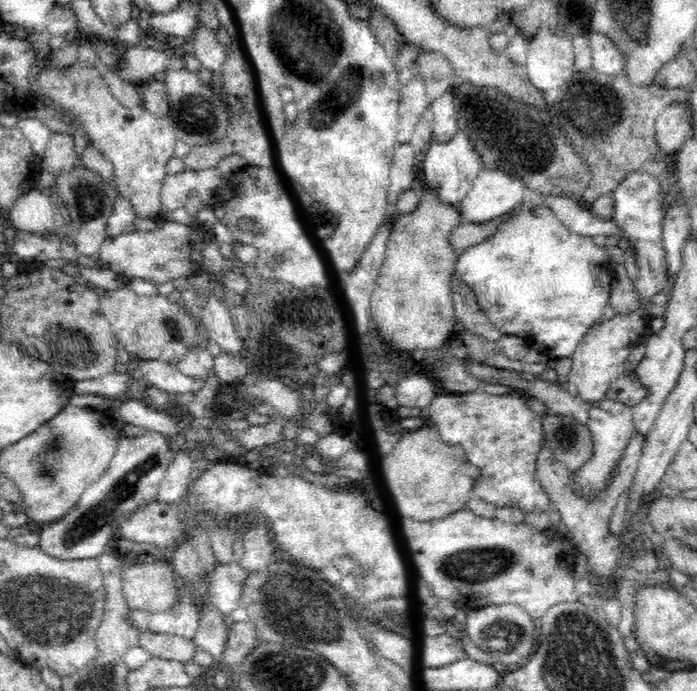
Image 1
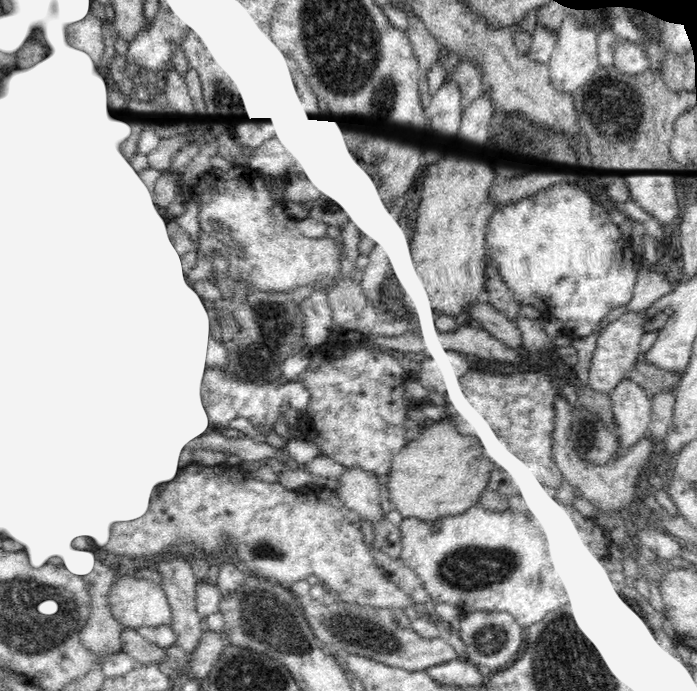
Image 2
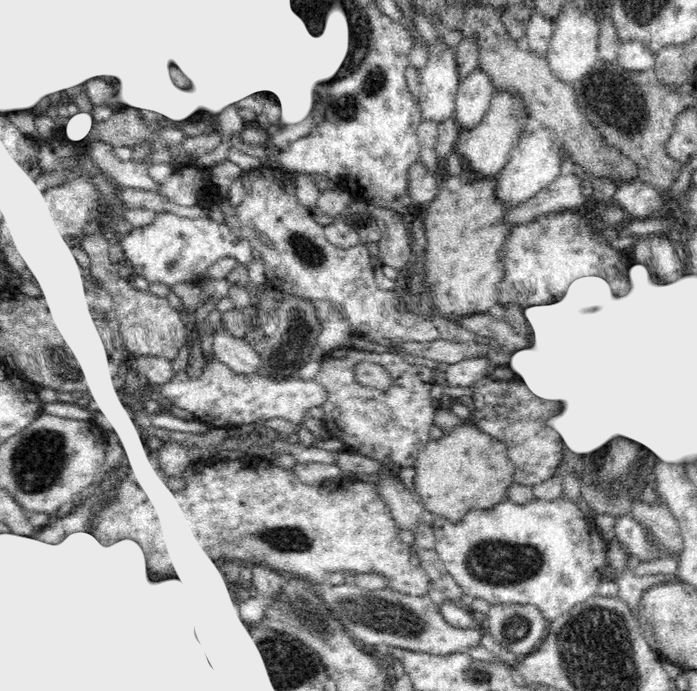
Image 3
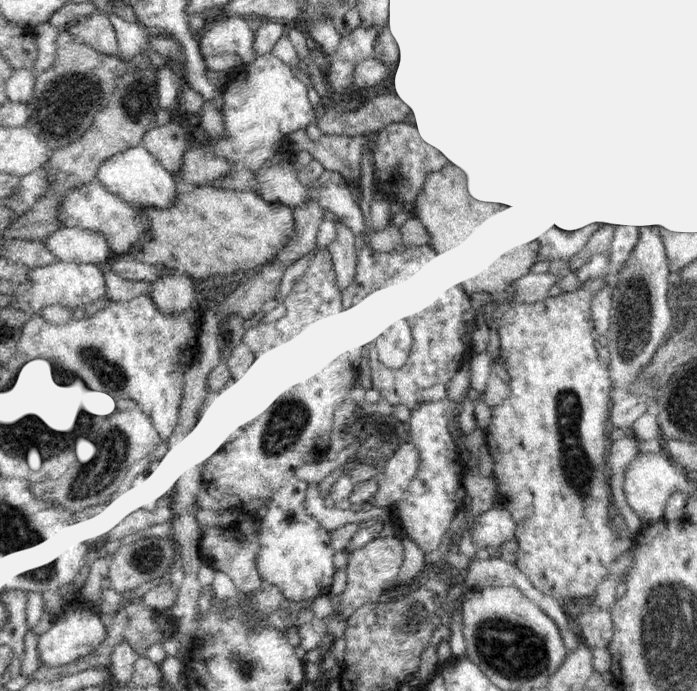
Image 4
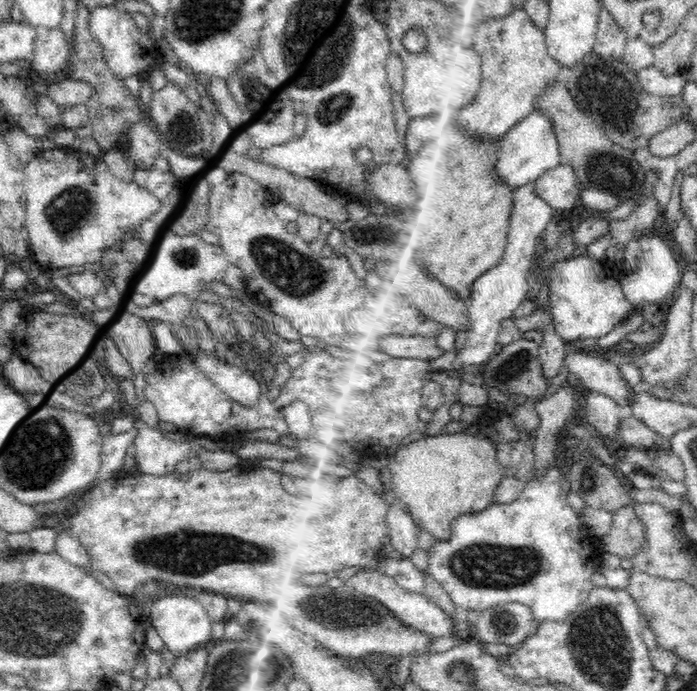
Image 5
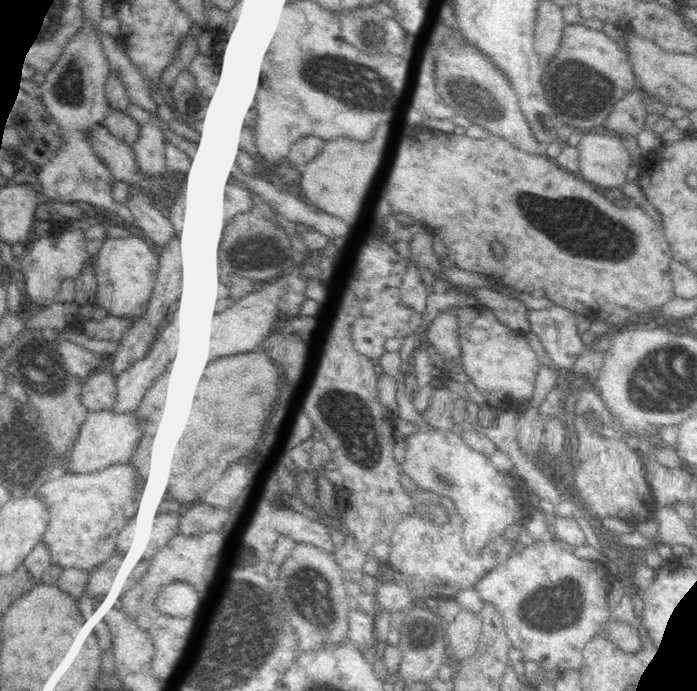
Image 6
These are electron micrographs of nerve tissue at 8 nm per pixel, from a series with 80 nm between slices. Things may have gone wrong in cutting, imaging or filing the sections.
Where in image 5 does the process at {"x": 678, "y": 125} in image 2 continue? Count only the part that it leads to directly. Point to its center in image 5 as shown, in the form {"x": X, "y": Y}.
{"x": 667, "y": 144}

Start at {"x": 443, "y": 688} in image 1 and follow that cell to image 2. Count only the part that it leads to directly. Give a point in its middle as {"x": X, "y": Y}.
{"x": 456, "y": 673}

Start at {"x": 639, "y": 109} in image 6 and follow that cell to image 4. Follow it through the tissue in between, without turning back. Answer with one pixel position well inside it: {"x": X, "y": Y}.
{"x": 692, "y": 456}

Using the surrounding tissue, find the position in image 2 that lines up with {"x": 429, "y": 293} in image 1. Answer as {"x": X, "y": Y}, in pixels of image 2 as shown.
{"x": 452, "y": 258}

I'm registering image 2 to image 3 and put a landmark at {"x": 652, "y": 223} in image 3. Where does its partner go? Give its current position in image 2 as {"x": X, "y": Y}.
{"x": 651, "y": 211}

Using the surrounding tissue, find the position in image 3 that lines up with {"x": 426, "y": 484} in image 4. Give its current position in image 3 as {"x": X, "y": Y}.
{"x": 225, "y": 392}

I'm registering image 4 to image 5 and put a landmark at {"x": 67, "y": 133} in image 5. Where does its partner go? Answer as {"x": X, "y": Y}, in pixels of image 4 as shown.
{"x": 168, "y": 672}

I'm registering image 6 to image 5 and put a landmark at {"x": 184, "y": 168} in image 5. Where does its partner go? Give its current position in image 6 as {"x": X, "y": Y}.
{"x": 435, "y": 601}

